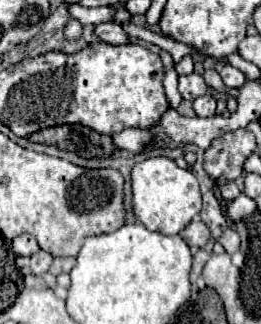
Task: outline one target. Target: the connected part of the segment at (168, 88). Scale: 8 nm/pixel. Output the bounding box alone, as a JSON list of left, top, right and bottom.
[164,64,182,109]

